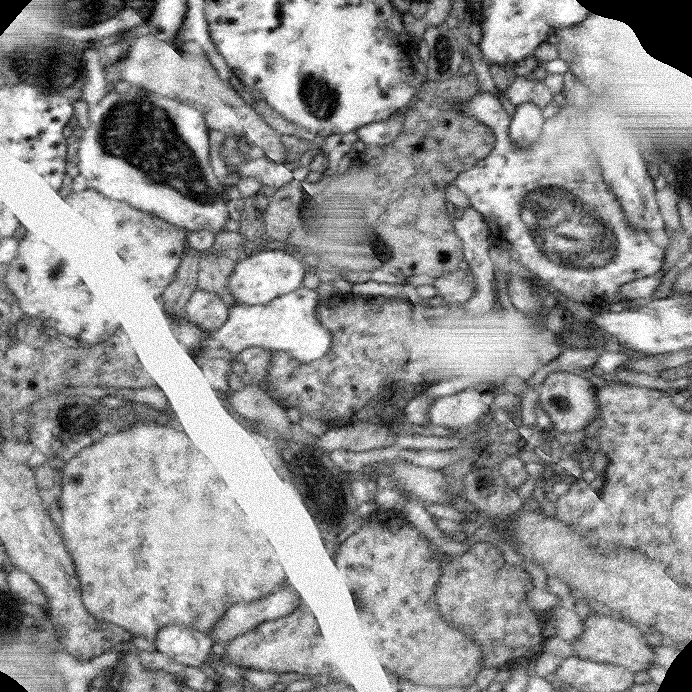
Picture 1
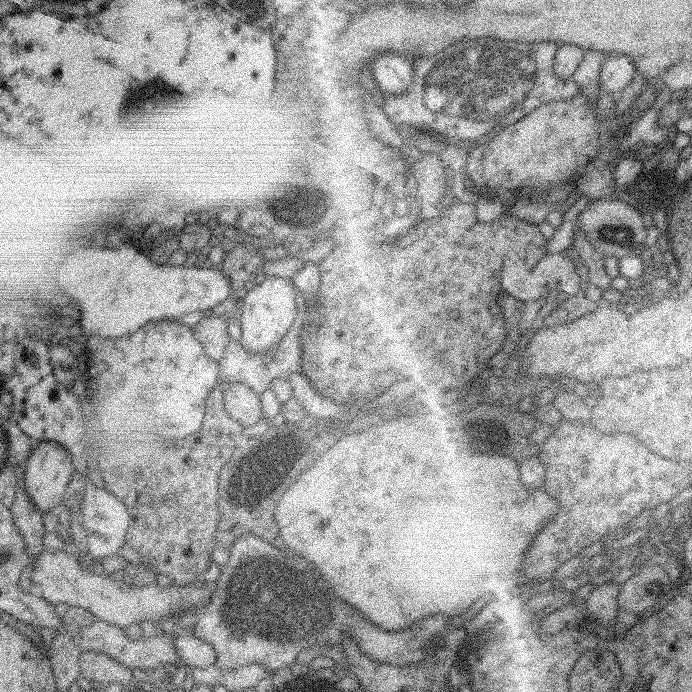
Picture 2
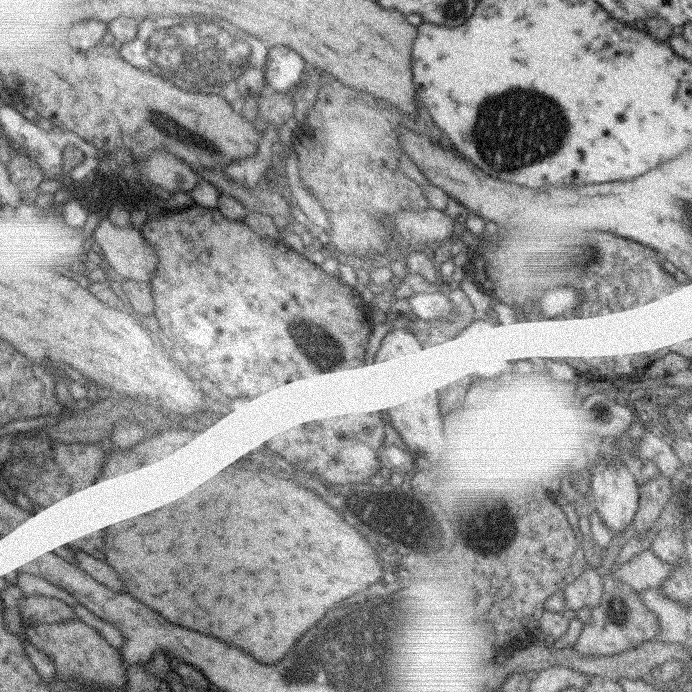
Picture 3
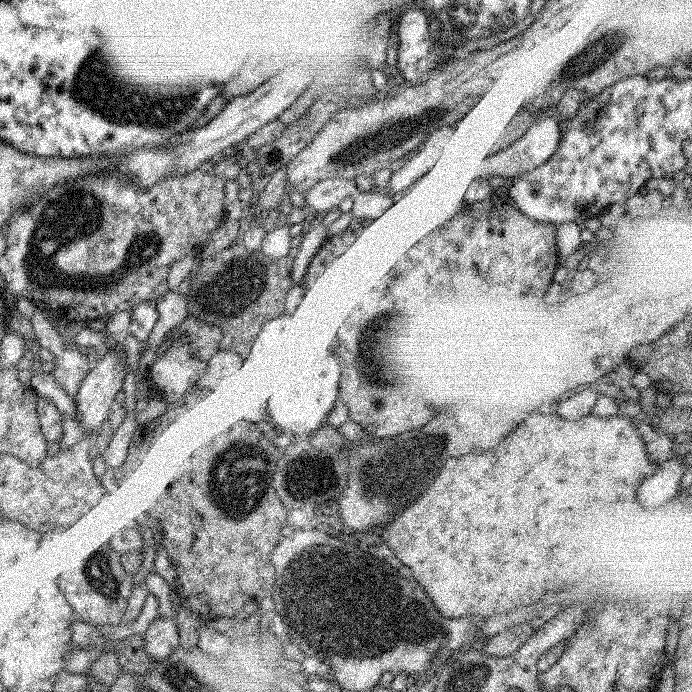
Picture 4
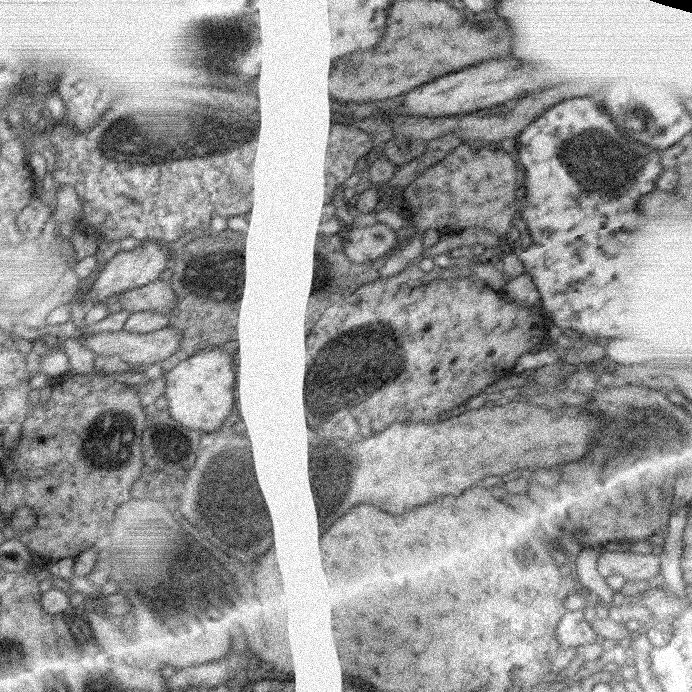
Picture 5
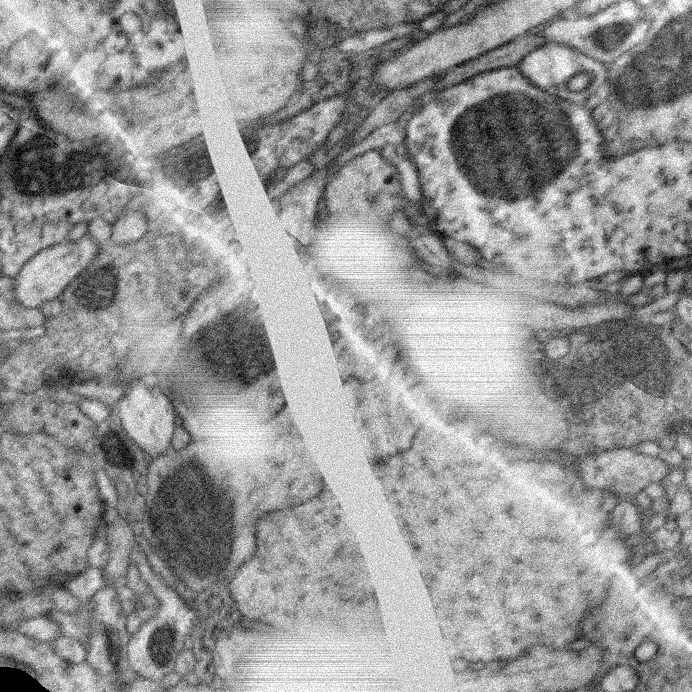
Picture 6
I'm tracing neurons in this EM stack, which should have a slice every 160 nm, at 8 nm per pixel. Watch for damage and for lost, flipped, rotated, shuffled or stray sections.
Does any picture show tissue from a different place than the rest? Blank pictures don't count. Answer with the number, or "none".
none

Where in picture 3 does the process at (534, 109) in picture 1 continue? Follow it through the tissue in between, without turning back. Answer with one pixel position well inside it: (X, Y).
(285, 69)

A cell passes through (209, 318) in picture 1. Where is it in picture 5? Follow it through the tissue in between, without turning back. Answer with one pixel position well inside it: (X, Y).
(157, 346)

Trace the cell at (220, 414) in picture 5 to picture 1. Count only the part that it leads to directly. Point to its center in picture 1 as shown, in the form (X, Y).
(259, 280)

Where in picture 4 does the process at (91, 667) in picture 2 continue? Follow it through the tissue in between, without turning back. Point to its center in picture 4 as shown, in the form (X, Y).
(162, 637)

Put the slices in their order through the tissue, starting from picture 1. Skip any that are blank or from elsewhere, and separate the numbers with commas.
1, 2, 3, 4, 5, 6

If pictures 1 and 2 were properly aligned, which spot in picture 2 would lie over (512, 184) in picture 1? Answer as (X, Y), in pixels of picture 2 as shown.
(398, 91)

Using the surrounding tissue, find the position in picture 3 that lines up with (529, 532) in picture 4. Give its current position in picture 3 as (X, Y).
(189, 578)

